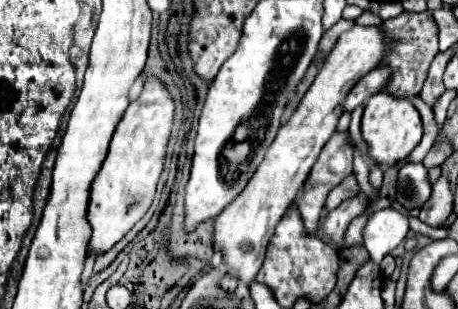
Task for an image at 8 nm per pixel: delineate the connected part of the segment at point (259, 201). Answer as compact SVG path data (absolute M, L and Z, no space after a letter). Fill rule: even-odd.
M354 26L338 38L334 50L326 56L324 66L320 68L300 106L278 130L272 146L268 148L256 174L250 178L248 186L214 220L212 248L224 256L226 272L236 276L236 280L244 286L250 286L250 282L256 278L264 262L266 246L274 236L276 224L298 198L324 142L334 134L338 116L342 114L342 102L348 96L350 88L386 56L388 46L382 42L382 38L384 34L380 26Z

